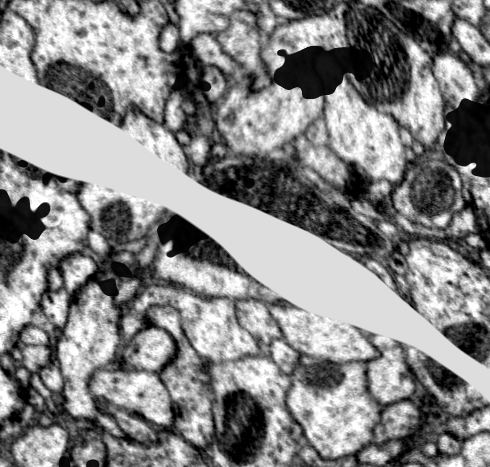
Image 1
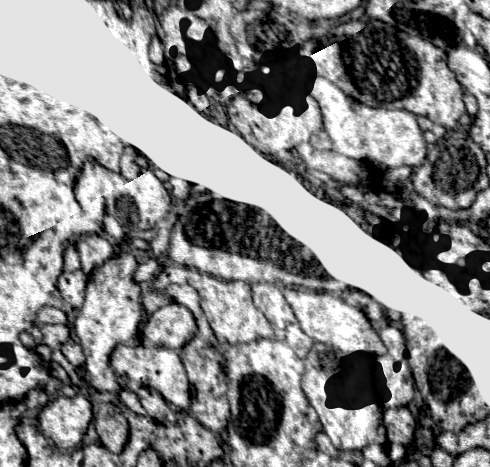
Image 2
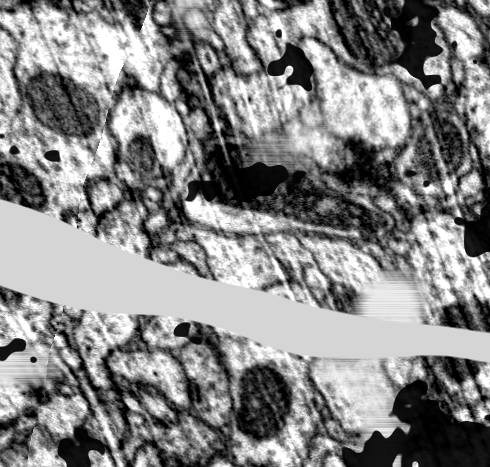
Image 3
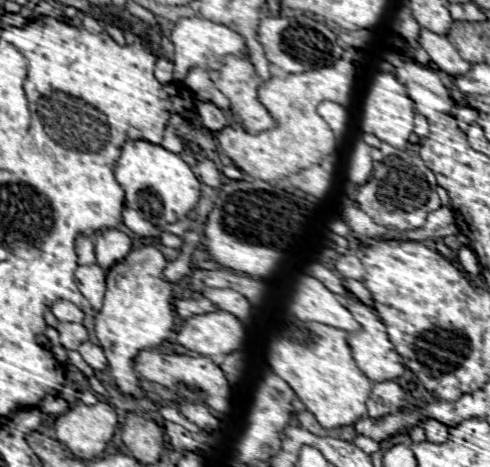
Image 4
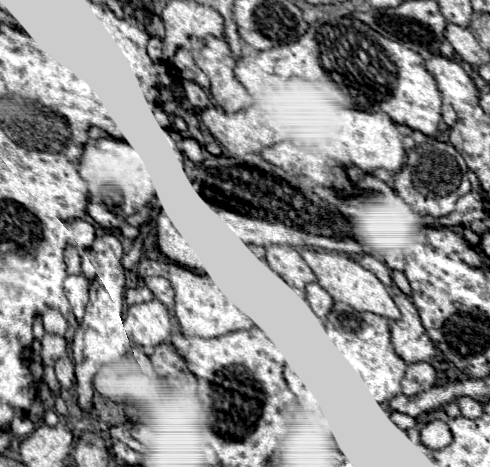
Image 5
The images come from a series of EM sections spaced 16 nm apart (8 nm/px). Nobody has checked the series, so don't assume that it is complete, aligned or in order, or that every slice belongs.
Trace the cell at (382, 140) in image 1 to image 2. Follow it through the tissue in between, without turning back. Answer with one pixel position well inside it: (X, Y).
(386, 139)

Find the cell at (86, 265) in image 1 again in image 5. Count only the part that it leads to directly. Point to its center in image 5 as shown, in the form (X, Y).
(80, 234)

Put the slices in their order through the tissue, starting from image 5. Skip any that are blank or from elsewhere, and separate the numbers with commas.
5, 4, 3, 2, 1

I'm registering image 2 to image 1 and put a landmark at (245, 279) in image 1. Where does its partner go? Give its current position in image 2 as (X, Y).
(258, 264)

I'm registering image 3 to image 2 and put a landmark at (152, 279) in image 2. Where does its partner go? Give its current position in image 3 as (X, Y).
(159, 233)

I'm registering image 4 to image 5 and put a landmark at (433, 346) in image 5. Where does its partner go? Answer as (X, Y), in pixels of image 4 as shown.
(402, 364)

